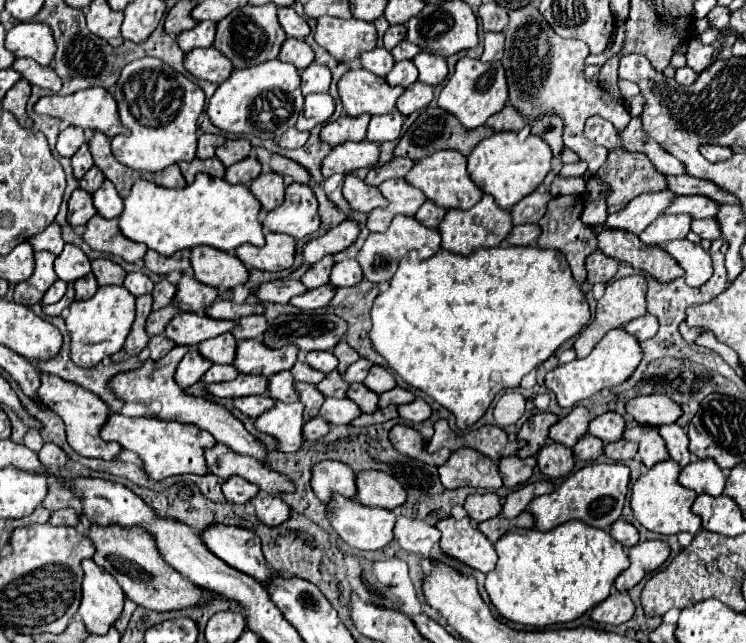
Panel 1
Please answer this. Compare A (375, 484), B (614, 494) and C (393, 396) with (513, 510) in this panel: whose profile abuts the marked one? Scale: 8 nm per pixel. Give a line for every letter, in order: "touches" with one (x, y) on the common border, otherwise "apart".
A: apart
B: touches (537, 496)
C: apart

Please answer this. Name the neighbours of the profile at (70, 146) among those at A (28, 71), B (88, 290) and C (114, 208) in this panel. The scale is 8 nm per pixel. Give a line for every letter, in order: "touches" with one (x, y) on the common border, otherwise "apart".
A: apart
B: apart
C: apart

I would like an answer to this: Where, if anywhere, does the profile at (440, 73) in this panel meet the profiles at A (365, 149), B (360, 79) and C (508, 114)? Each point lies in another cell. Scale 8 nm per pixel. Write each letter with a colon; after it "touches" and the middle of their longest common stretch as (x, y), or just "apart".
A: apart
B: apart
C: apart

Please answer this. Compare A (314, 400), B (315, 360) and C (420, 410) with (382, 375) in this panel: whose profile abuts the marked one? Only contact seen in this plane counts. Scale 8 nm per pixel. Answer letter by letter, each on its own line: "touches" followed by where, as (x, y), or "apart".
A: apart
B: apart
C: apart

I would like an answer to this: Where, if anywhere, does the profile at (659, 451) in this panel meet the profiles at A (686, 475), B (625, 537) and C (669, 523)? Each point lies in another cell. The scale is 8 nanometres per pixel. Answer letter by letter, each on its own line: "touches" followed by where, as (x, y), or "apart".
A: apart
B: apart
C: touches (659, 461)

